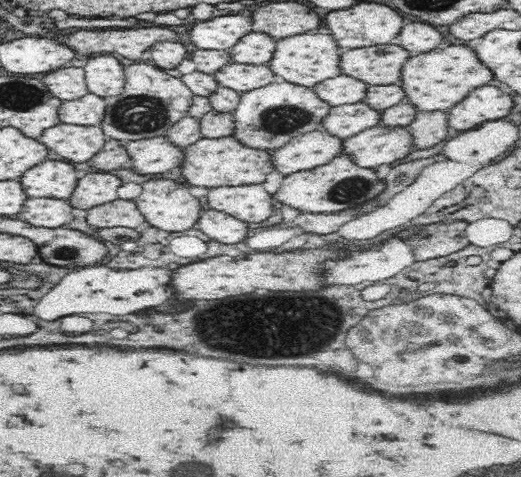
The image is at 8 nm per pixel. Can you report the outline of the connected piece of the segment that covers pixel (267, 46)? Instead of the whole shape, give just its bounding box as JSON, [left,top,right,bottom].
[230,30,279,64]

